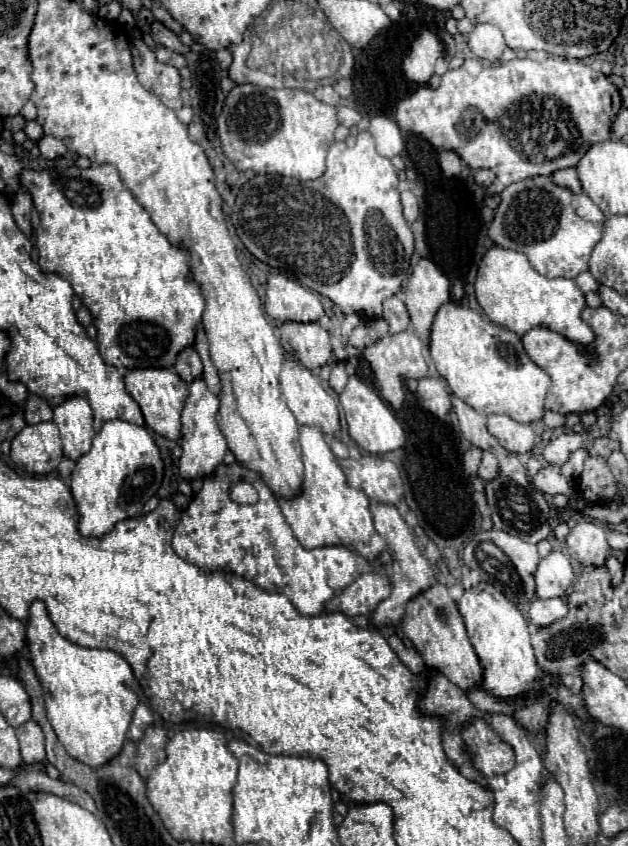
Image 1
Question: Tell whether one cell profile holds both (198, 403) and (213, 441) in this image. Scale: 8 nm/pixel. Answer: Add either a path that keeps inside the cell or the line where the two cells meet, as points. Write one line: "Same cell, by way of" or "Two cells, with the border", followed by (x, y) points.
Same cell, by way of (205, 422)

